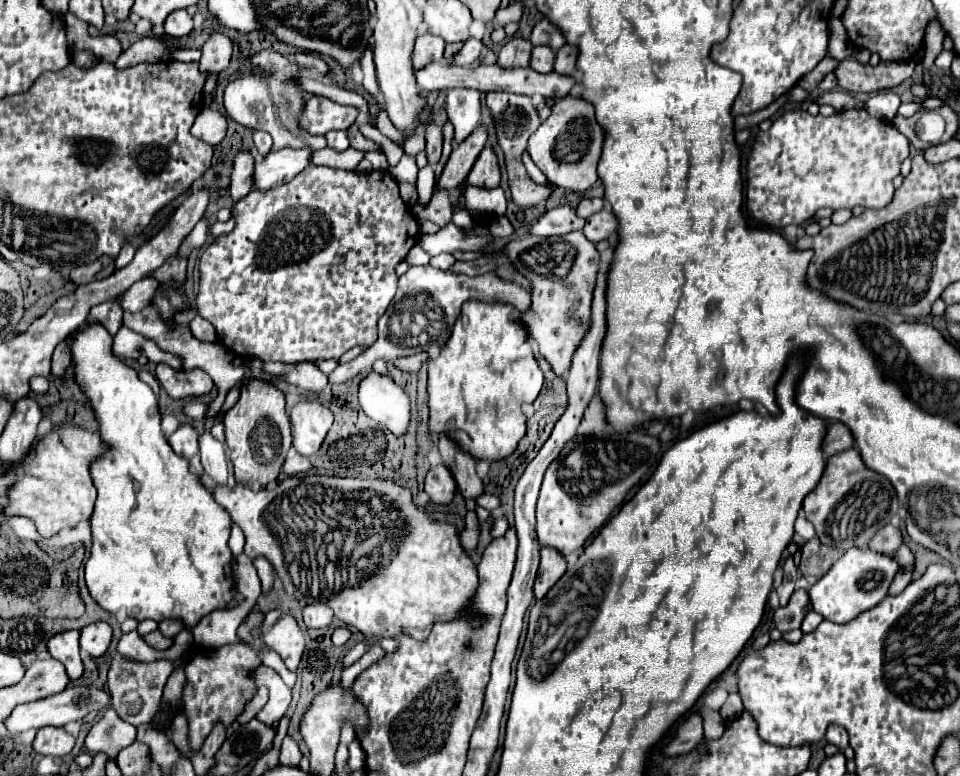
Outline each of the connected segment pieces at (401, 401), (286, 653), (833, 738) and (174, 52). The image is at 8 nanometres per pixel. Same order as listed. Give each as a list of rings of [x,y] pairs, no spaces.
[[[367,371],[359,383],[357,391],[359,407],[367,417],[393,431],[403,435],[409,425],[409,397],[395,385],[391,375],[381,375],[377,371]]]
[[[283,615],[269,631],[265,631],[263,643],[267,649],[281,655],[289,671],[297,671],[301,653],[305,649],[305,639],[297,621],[291,615]]]
[[[831,725],[829,729],[827,729],[827,735],[825,735],[825,739],[829,741],[829,743],[833,743],[837,749],[845,749],[847,745],[849,745],[849,737],[847,737],[847,731],[843,729],[843,727],[839,727],[839,725]]]
[[[171,49],[169,59],[173,61],[199,61],[201,51],[199,49]]]

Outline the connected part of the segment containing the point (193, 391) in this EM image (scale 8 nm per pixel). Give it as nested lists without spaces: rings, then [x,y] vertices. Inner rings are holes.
[[[159,363],[157,369],[157,379],[161,387],[167,391],[169,397],[173,399],[185,399],[185,397],[203,397],[213,389],[211,377],[203,369],[183,369],[175,371],[167,363]]]

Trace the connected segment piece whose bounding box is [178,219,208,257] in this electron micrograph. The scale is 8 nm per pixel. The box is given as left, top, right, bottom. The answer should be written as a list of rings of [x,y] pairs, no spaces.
[[[207,219],[200,220],[193,230],[183,240],[178,253],[182,257],[187,257],[193,249],[200,248],[207,240]]]

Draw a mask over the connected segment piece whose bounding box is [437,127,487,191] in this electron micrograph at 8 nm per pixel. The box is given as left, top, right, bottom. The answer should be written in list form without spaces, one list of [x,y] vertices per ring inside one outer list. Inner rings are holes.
[[[477,127],[471,137],[467,137],[463,143],[459,143],[451,151],[449,161],[445,163],[445,169],[437,179],[437,189],[451,191],[451,189],[457,189],[463,185],[475,159],[479,157],[481,149],[485,147],[485,139],[487,139],[485,127]]]

